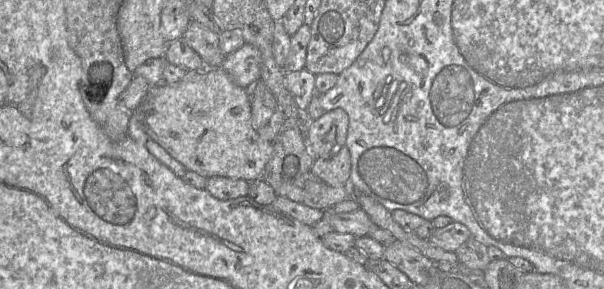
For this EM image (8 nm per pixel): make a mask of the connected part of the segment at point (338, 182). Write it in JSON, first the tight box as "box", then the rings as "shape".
{"box":[310,146,351,187],"shape":[[[342,146],[329,158],[315,158],[310,172],[333,187],[349,186],[351,159],[348,148]]]}

